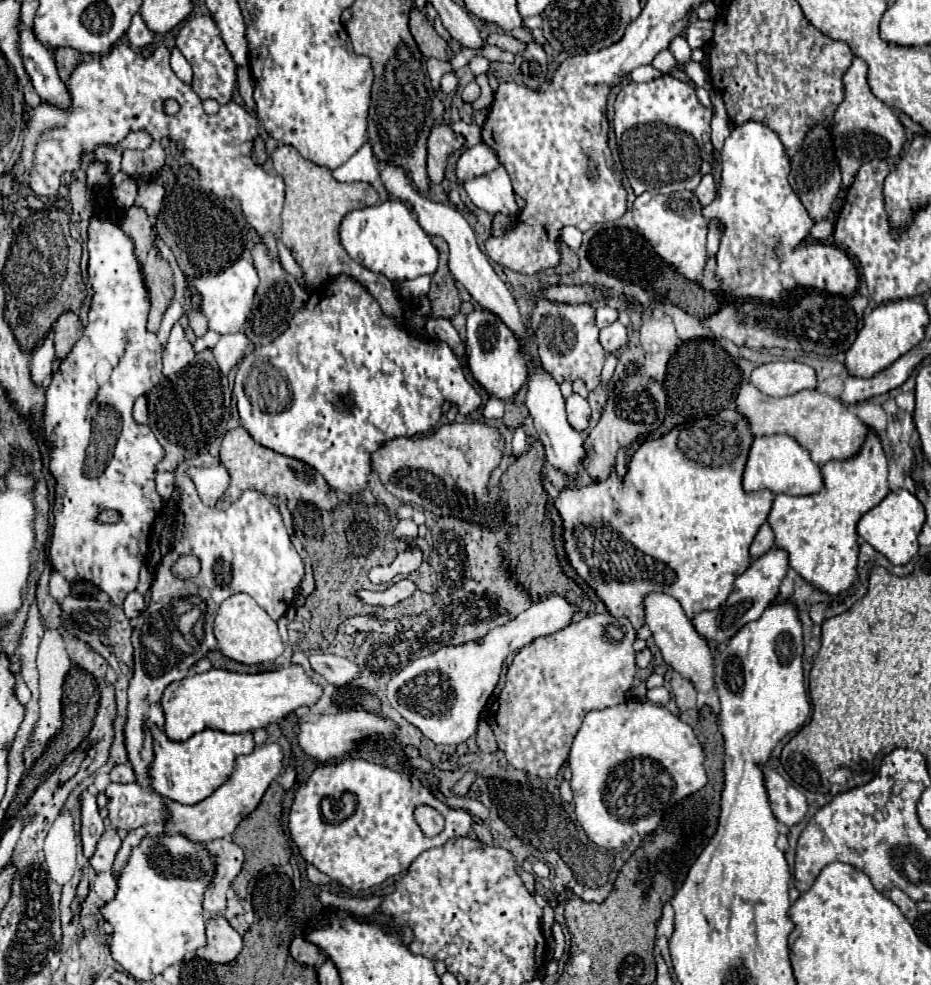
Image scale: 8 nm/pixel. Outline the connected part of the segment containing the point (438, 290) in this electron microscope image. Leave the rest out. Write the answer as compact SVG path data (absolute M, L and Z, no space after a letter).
M432 236L432 244L440 252L440 264L432 276L432 288L428 292L428 298L432 302L434 316L450 320L452 316L458 314L462 300L458 296L456 282L448 270L448 244L440 236Z

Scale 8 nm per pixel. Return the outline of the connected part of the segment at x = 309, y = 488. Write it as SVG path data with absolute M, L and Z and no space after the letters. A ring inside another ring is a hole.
M242 428L230 430L220 446L220 462L226 466L230 472L230 486L226 492L226 498L230 502L238 500L242 492L246 490L258 490L266 496L284 496L284 498L296 498L296 500L306 500L314 502L314 505L320 510L332 510L339 504L336 492L328 486L322 474L318 474L312 466L288 458L284 454L278 454L266 446L260 446L252 440L252 436Z

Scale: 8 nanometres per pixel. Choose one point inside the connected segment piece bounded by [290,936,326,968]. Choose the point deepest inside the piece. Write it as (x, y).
(305, 953)

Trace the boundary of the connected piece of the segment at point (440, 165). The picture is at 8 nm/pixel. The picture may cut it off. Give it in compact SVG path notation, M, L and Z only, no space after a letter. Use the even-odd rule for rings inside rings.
M438 124L428 134L428 176L432 182L440 184L444 180L444 168L448 156L462 148L464 138L456 134L448 124Z

